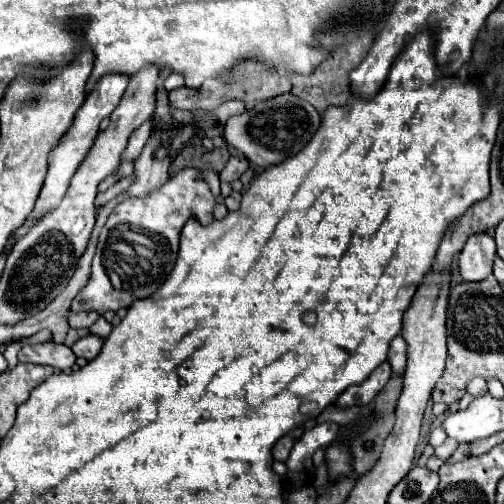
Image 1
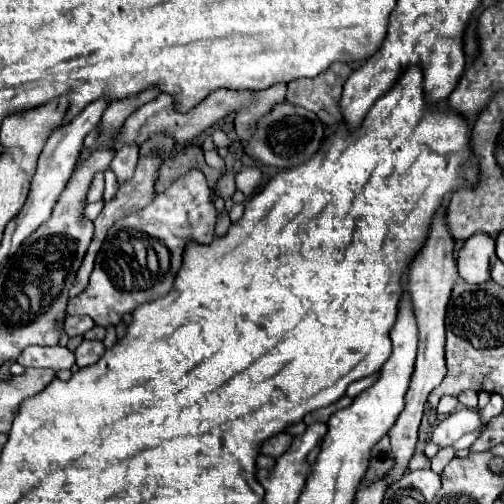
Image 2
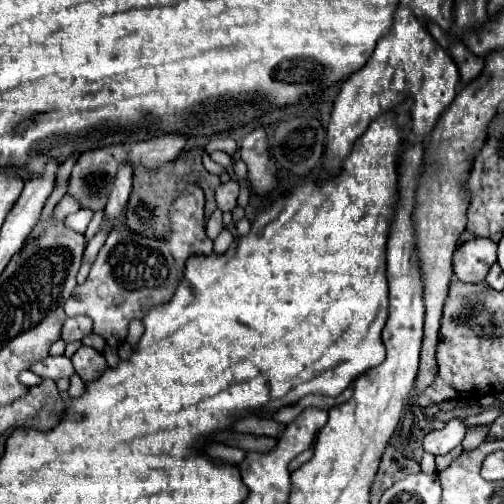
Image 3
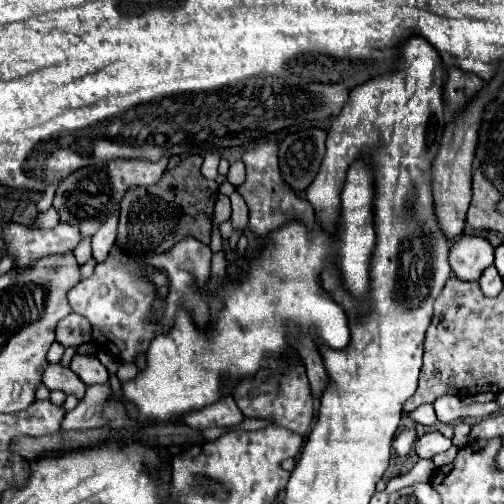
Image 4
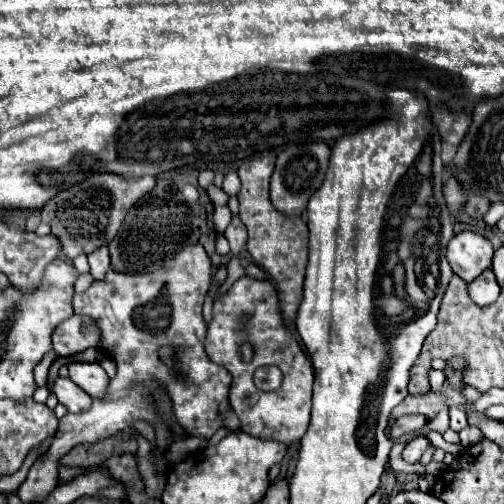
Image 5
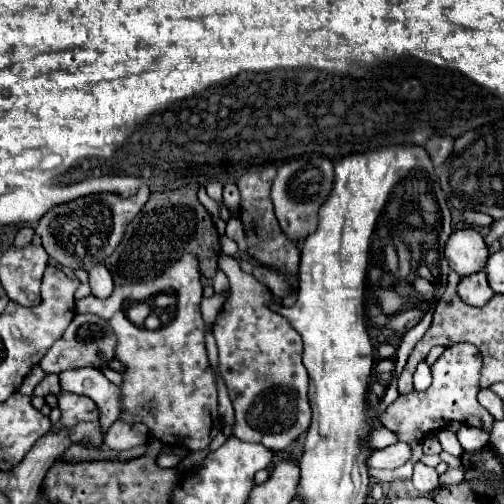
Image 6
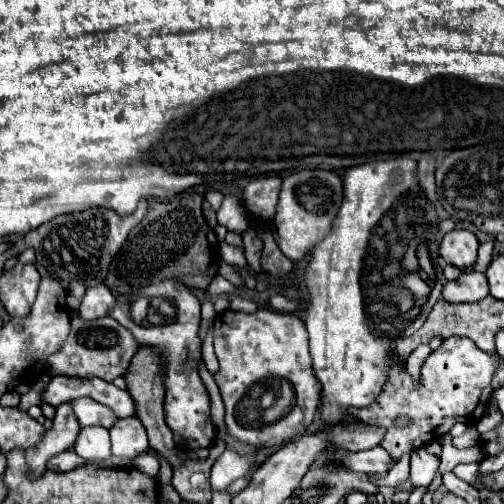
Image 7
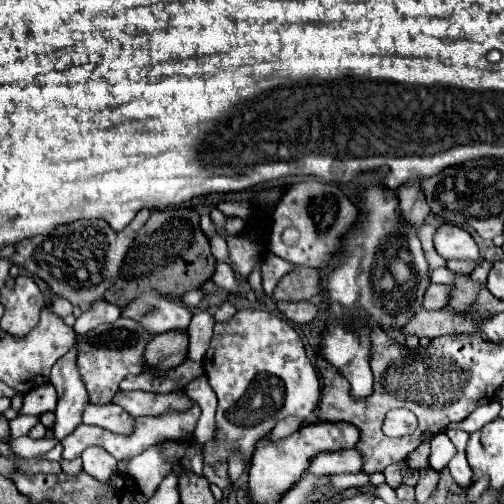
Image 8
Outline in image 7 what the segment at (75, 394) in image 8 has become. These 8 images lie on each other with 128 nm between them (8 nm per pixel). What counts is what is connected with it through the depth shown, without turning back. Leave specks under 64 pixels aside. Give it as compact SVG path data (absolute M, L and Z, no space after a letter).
M70 402L60 404L56 408L54 426L42 436L42 440L34 448L26 448L26 452L24 452L26 462L30 466L28 478L32 478L32 480L40 478L48 470L46 464L52 456L62 454L74 446L78 432L80 432L80 424L78 424L76 416L72 416Z

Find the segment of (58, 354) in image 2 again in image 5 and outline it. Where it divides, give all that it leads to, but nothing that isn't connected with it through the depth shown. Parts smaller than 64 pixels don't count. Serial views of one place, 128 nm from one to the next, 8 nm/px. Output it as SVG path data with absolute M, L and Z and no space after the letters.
M58 376L54 380L52 392L58 396L58 402L68 408L68 412L84 412L92 404L92 398L88 394L84 394L84 390L80 386L76 386L70 378Z

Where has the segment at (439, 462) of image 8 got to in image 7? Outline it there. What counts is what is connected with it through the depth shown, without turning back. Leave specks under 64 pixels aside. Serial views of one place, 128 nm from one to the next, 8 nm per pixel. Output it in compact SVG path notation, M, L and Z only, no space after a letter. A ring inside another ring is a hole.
M468 426L468 430L462 436L456 436L454 440L456 448L470 448L470 446L478 446L480 444L480 434L474 426ZM418 448L410 454L410 466L412 466L412 472L410 472L412 486L414 488L430 486L438 470L438 456L428 454L424 448Z

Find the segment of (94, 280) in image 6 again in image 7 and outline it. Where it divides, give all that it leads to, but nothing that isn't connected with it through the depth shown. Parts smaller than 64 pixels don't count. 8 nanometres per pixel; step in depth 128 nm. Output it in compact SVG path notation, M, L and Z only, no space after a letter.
M98 282L96 286L90 286L82 298L80 304L80 316L82 318L98 318L110 314L114 304L114 296L108 290L104 282Z

